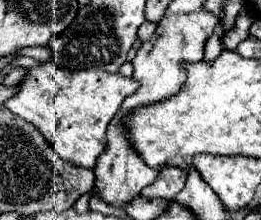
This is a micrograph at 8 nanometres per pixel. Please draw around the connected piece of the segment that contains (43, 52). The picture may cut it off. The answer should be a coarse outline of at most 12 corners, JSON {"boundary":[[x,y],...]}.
{"boundary":[[48,46],[20,48],[16,56],[32,56],[40,62],[50,58]]}

